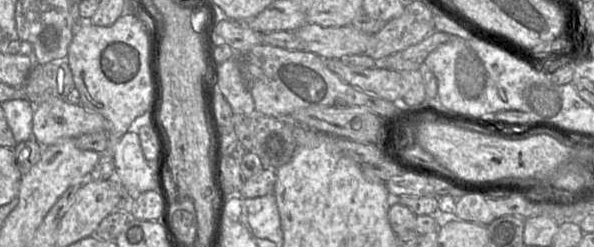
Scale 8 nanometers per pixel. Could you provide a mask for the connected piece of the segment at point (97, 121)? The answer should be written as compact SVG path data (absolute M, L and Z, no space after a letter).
M50 99L34 106L32 131L39 144L49 146L60 139L77 138L94 131L105 131L108 135L106 119L81 104Z

